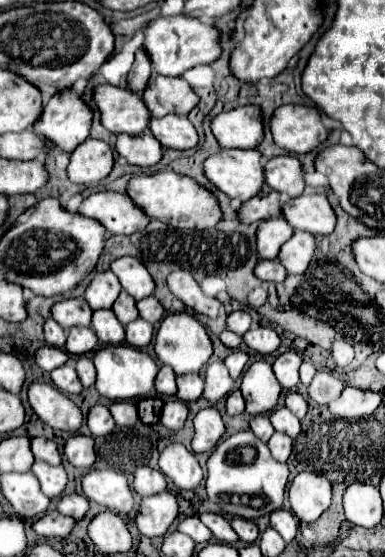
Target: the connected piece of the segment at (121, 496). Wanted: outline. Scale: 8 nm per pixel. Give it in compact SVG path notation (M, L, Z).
M91 470L83 478L83 492L89 500L117 512L129 514L133 510L133 492L123 472L113 470Z

